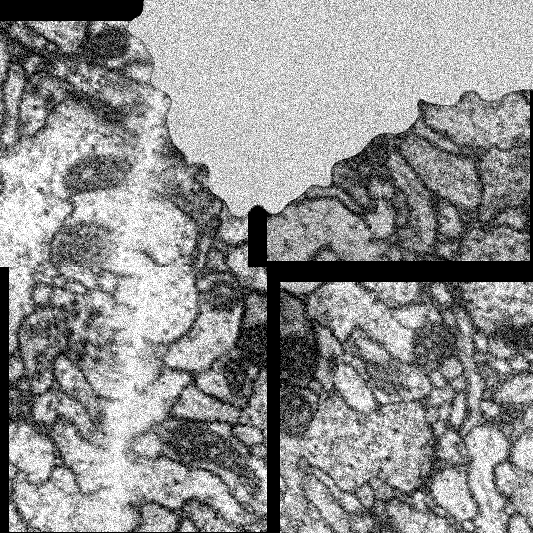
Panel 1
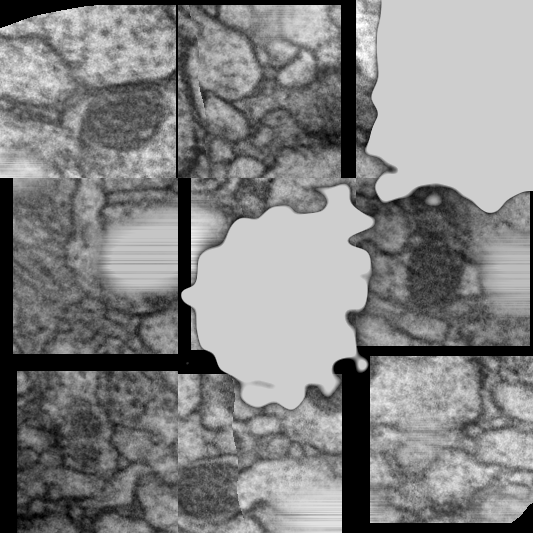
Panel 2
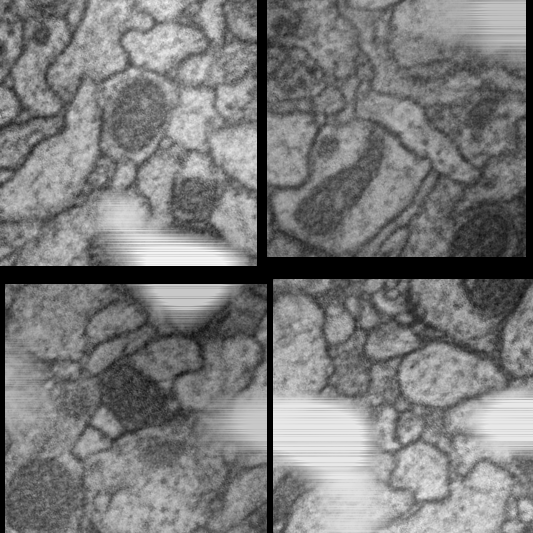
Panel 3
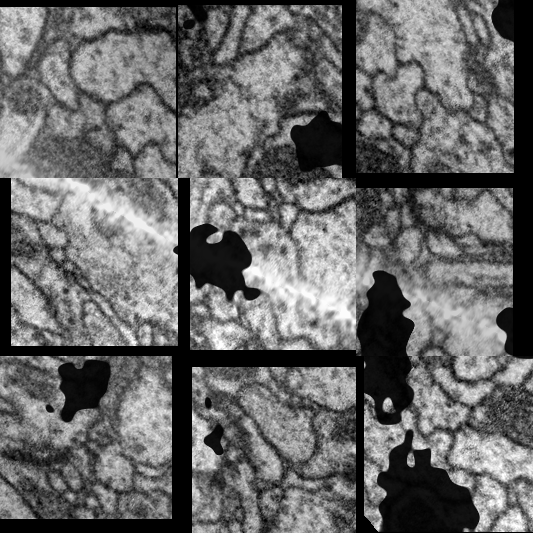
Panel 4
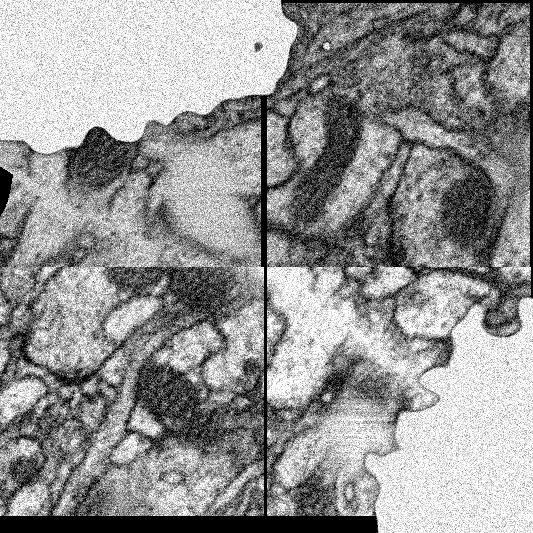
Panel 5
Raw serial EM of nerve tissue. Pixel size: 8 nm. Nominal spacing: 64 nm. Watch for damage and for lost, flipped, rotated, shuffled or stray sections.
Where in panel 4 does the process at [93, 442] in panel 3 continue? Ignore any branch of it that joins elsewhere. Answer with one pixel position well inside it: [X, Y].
[409, 240]

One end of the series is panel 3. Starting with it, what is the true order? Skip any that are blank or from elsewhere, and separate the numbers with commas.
3, 2, 5, 4, 1

